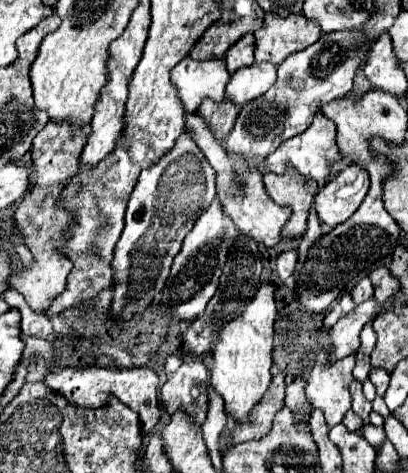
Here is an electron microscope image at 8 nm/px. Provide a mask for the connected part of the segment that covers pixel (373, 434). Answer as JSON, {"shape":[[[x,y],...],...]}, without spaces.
{"shape":[[[367,424],[365,428],[363,428],[363,436],[365,436],[365,440],[371,444],[371,446],[379,446],[383,440],[385,440],[385,430],[383,428],[379,428],[379,426],[373,426],[373,424]]]}

